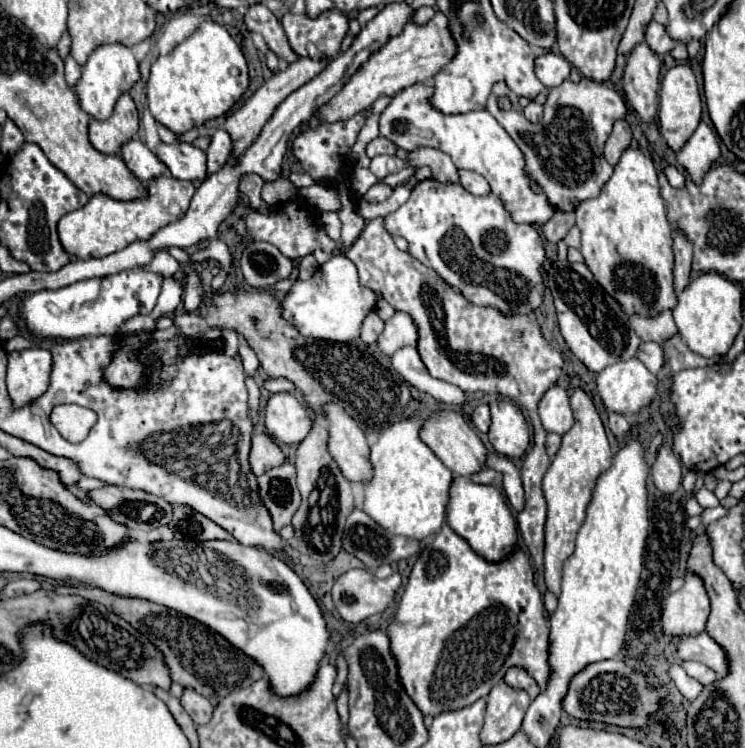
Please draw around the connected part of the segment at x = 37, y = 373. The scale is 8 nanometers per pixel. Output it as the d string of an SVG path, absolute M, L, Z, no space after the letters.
M24 349L24 351L12 351L8 355L8 395L12 397L12 405L20 409L20 405L28 405L28 401L34 401L36 397L44 395L48 389L48 377L52 373L52 355L48 349Z

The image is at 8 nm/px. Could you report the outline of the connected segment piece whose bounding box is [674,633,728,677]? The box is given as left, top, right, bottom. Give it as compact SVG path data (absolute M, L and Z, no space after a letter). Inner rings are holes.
M702 633L698 637L688 637L684 641L674 643L676 653L680 659L692 659L708 665L712 671L718 673L718 677L724 677L728 673L728 657L724 657L724 649L708 637L708 633Z

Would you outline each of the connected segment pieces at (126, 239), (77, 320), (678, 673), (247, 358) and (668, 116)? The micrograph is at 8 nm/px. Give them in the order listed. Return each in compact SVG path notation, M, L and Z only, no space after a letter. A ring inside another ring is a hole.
M162 175L148 185L148 191L150 195L146 199L136 201L114 201L106 195L94 195L84 207L64 215L58 221L58 237L64 245L64 251L76 255L78 259L90 259L116 253L128 247L132 241L148 241L152 233L158 233L164 225L170 225L185 214L192 195L196 193L196 187L190 181ZM172 203L180 209L178 215L172 215L172 211L168 211L172 209Z
M126 269L124 273L114 273L98 279L84 279L54 291L36 291L26 295L20 313L34 335L42 337L96 337L96 335L114 335L118 327L134 315L146 315L154 309L162 275L154 271L134 271Z
M674 665L672 671L670 671L670 675L672 675L672 681L674 681L674 685L678 687L678 691L680 691L688 701L694 701L694 699L702 693L702 689L704 689L704 685L700 685L700 681L696 681L696 679L688 677L686 671L684 671L680 665Z
M238 335L238 355L242 357L242 363L244 363L244 371L248 375L254 375L256 369L258 369L258 359L256 359L256 353L252 353L252 349L248 349L248 343L244 341L244 337Z
M674 65L668 69L668 73L662 79L660 85L660 109L658 109L658 123L660 123L660 135L668 143L668 147L678 153L684 147L684 141L696 131L700 123L700 113L702 113L702 103L700 103L700 93L698 93L698 83L688 65Z

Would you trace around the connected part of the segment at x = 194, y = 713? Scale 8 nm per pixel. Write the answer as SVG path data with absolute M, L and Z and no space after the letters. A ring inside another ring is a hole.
M184 689L184 695L182 695L180 701L182 701L182 707L186 709L186 713L192 717L192 721L196 725L206 725L212 719L212 711L214 711L212 703L206 697L198 695L196 691Z

